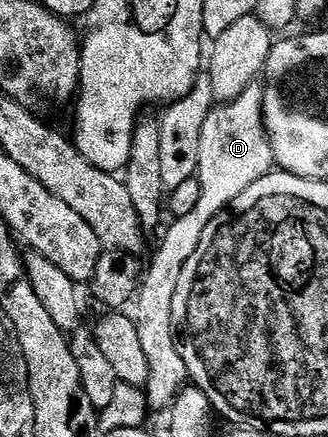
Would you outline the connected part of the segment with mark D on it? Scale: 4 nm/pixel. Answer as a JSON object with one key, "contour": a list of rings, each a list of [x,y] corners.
{"contour":[[[253,83],[238,98],[215,104],[204,120],[203,131],[200,133],[199,163],[196,174],[196,180],[200,185],[200,203],[196,203],[196,207],[189,215],[177,218],[173,222],[174,226],[163,235],[162,242],[159,243],[158,250],[150,261],[150,266],[148,264],[145,266],[144,276],[136,294],[136,304],[133,306],[135,309],[132,309],[134,326],[136,331],[140,331],[140,343],[145,357],[148,358],[148,379],[144,388],[151,410],[162,408],[165,410],[182,392],[188,381],[186,364],[178,350],[178,338],[174,335],[172,323],[172,299],[176,295],[176,283],[180,283],[180,271],[184,271],[184,263],[188,263],[188,259],[192,259],[192,251],[200,247],[200,235],[204,227],[208,227],[208,223],[212,223],[212,219],[216,219],[216,215],[220,215],[220,211],[224,211],[231,201],[237,199],[244,191],[248,191],[252,183],[256,183],[261,177],[268,176],[275,165],[270,137],[266,133],[266,124],[262,118],[261,84]]]}

